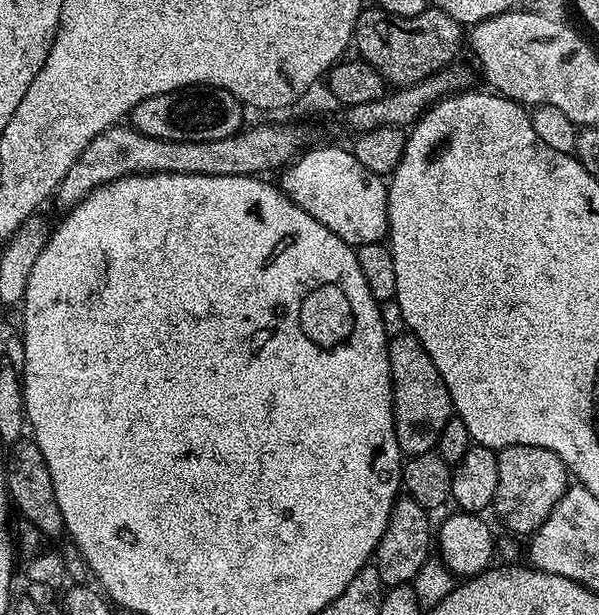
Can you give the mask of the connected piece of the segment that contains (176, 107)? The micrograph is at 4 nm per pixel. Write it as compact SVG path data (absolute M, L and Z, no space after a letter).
M192 86L160 96L148 96L148 100L136 104L128 118L134 129L144 132L144 136L185 142L224 140L224 136L232 136L243 129L242 110L244 103L232 96L232 92L216 86Z

